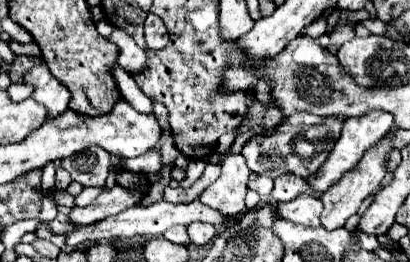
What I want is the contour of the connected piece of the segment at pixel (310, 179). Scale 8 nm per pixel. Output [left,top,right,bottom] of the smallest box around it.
[306,111,394,193]

